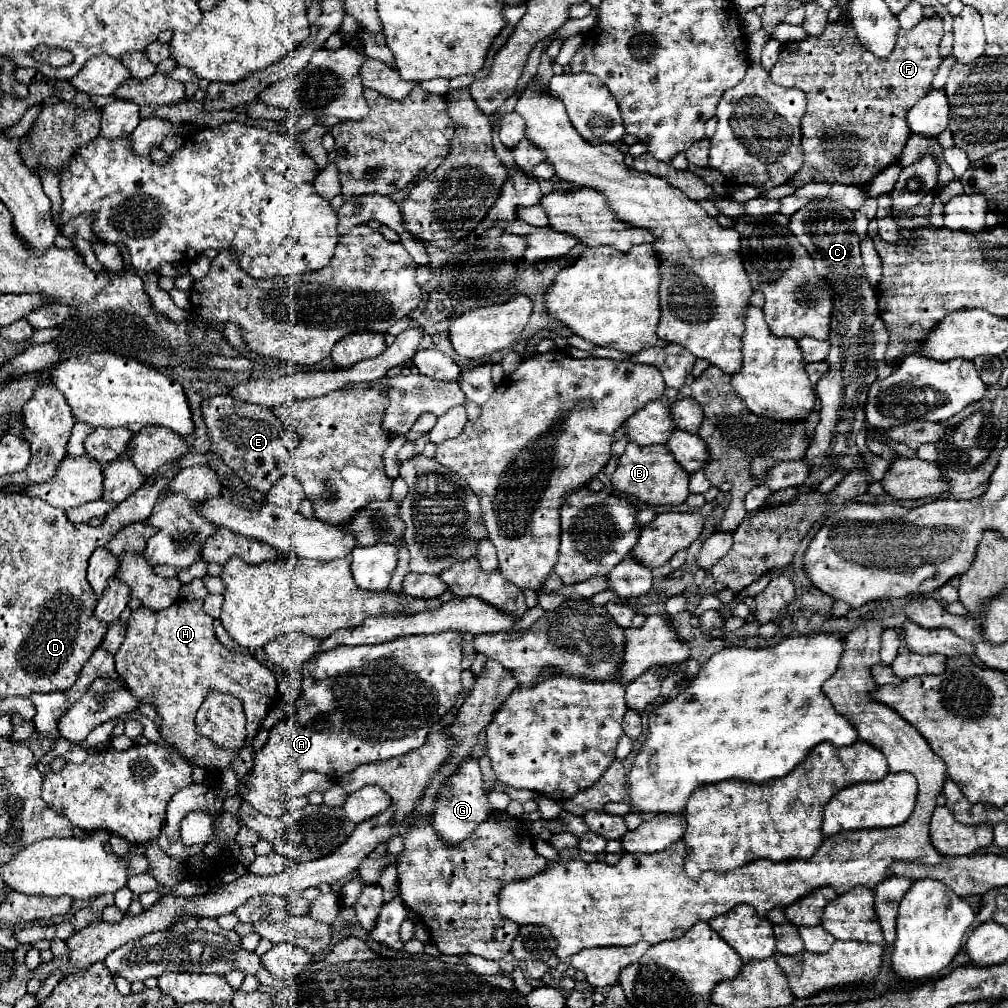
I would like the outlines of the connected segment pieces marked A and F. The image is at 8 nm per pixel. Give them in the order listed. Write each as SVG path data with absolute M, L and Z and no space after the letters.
M445 630L443 634L431 634L431 636L407 636L407 638L397 638L397 640L391 640L391 642L385 642L385 644L379 644L379 646L337 646L335 650L331 652L323 652L323 654L317 654L315 658L311 658L309 662L303 664L303 681L301 686L302 694L300 696L301 701L295 703L295 713L292 716L285 716L271 732L269 732L269 738L265 742L265 746L255 754L253 758L253 770L251 774L247 776L247 786L245 786L245 792L243 792L243 800L249 802L255 810L267 814L267 816L281 816L285 812L283 804L285 804L285 792L289 786L293 786L305 772L321 772L329 778L343 778L345 774L353 772L355 768L359 768L361 764L369 764L369 762L379 762L379 760L389 760L389 758L395 758L395 756L401 756L401 754L407 754L419 746L423 746L431 726L435 722L439 722L447 712L451 712L451 708L457 704L461 692L463 692L463 686L461 686L461 660L463 660L463 634L457 632L457 630Z
M923 18L915 28L901 30L895 50L889 58L875 58L859 46L851 24L833 22L827 24L821 36L809 36L801 42L789 42L783 46L777 64L773 66L771 80L779 86L791 86L807 94L807 112L801 120L801 146L803 146L803 166L791 176L791 184L801 188L809 182L827 184L847 184L865 186L883 168L895 164L901 158L901 150L909 140L907 130L907 110L915 106L927 92L941 64L939 42L943 38L941 18Z

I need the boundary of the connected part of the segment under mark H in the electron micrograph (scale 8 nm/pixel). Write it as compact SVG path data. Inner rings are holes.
M179 600L159 614L151 614L151 610L133 610L125 642L115 654L115 670L129 692L157 710L161 718L161 726L157 730L163 740L215 780L225 768L231 768L237 754L217 750L209 740L195 732L195 712L203 704L207 692L223 692L243 702L247 718L247 746L257 736L277 696L277 680L267 666L255 662L251 656L233 654L219 644L213 634L213 618L203 610L201 600Z

